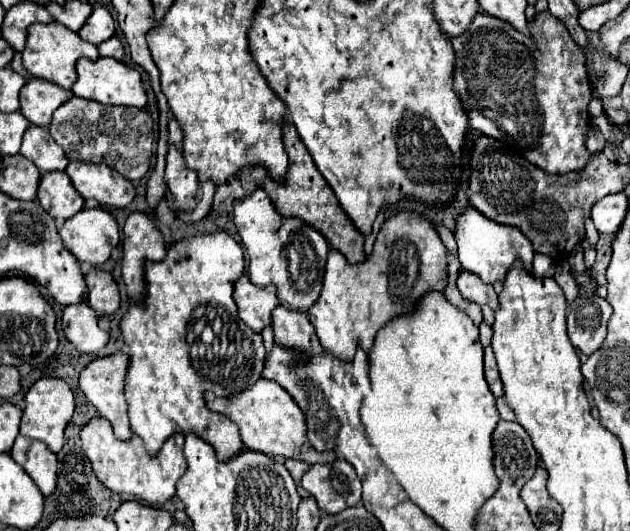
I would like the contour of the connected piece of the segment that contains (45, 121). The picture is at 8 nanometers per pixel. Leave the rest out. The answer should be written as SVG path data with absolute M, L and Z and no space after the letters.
M31 79L21 89L21 113L29 123L49 127L53 111L63 105L73 93L45 79Z

